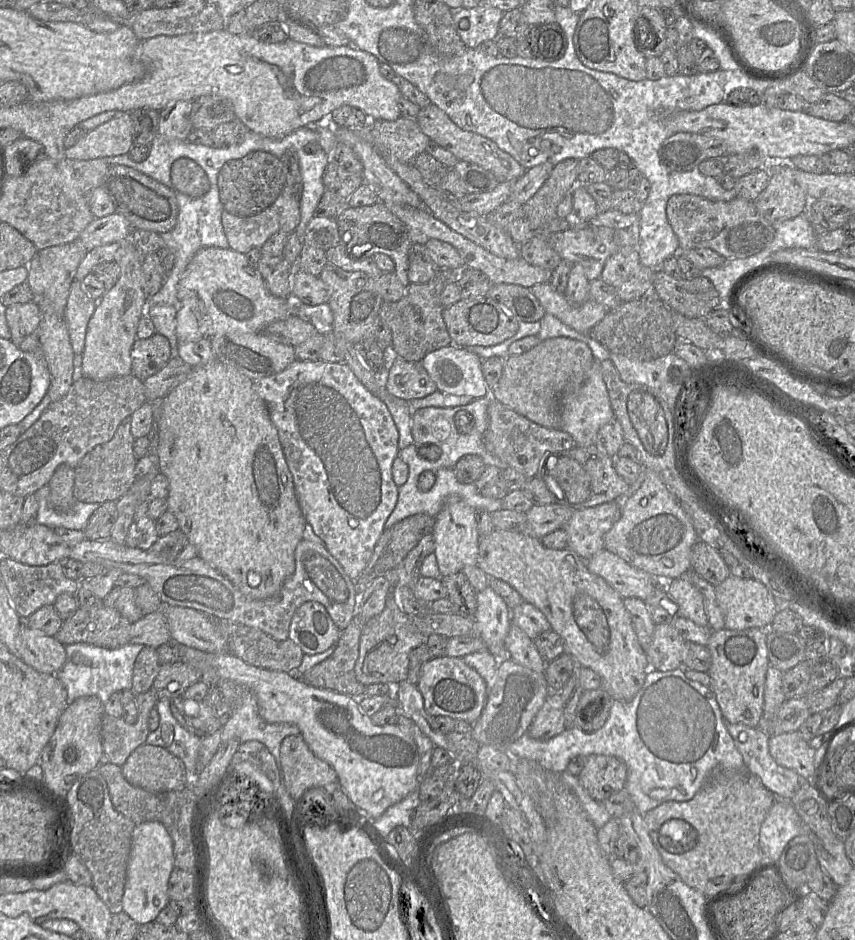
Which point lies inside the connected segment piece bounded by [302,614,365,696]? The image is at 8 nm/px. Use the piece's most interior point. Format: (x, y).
(336, 673)

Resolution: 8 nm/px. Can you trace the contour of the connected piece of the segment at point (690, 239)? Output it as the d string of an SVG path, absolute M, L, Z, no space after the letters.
M676 194L667 201L666 215L678 238L680 250L709 248L727 260L745 259L762 252L773 241L775 235L775 224L760 215L753 201L739 197L730 201L712 201L692 194Z

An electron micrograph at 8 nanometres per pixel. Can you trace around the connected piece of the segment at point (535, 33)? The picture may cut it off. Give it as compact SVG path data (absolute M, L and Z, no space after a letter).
M558 23L531 25L526 34L533 53L539 60L553 62L560 59L567 48L567 38Z

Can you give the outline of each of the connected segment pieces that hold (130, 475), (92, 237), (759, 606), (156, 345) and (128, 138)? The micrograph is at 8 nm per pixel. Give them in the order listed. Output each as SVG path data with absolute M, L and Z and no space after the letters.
M129 416L122 420L111 440L97 445L83 457L75 468L73 493L78 501L102 504L107 501L117 501L128 491L136 480L137 459L133 451L134 440Z
M115 212L102 218L94 218L75 241L89 252L98 246L128 240L132 232L128 220Z
M728 576L715 587L716 598L724 615L724 628L744 630L749 628L768 629L777 614L774 596L760 581Z
M156 332L149 338L136 339L131 348L131 374L144 381L161 370L170 357L171 346L164 335Z
M127 112L87 131L73 146L65 149L69 159L89 160L127 154L133 147L133 122Z

